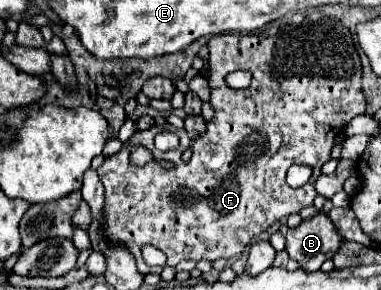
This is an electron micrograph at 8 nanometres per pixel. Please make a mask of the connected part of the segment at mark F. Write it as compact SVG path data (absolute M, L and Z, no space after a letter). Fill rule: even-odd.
M313 16L311 22L305 20L305 22L301 22L301 24L283 26L275 36L269 36L269 38L261 38L261 36L257 36L257 34L245 34L245 36L241 36L241 34L219 34L219 36L211 36L211 40L207 42L207 46L209 46L209 88L211 88L211 106L213 106L213 110L215 110L215 118L207 122L207 132L201 134L199 138L191 140L191 138L187 136L187 132L183 132L183 130L173 130L173 132L179 136L179 146L177 146L175 150L161 152L161 150L155 148L153 138L155 138L159 132L163 132L163 130L169 130L169 132L171 132L171 124L153 126L151 130L139 130L139 132L135 132L135 134L123 144L123 148L121 148L117 154L105 158L105 162L97 168L97 174L99 174L99 178L101 178L103 186L105 186L105 208L103 208L105 238L123 244L123 246L133 254L133 258L135 258L137 268L139 268L141 274L161 274L161 270L163 270L161 266L147 266L147 264L145 264L145 260L143 260L143 256L141 256L141 248L143 248L145 244L159 248L159 250L167 256L167 266L177 266L181 260L195 260L195 262L199 262L199 260L205 258L205 260L211 260L211 262L213 262L213 260L217 260L217 258L233 258L233 256L239 256L239 254L245 250L245 246L249 246L249 244L251 244L261 232L265 232L269 226L273 226L275 222L279 222L281 218L285 218L285 216L289 216L289 214L297 214L299 210L311 206L313 200L315 200L315 196L317 196L317 192L315 192L315 180L321 176L321 166L331 158L331 148L333 148L335 136L339 136L339 134L343 132L343 128L345 128L345 124L347 124L349 120L353 120L355 116L359 116L359 114L365 112L365 96L363 96L363 90L361 90L361 62L359 62L357 50L355 50L355 46L353 46L349 28L347 28L345 24L341 24L339 20L335 20L335 18L329 18L329 16ZM235 70L249 70L249 72L253 74L253 82L251 82L251 86L249 86L247 90L231 90L231 88L225 84L225 76L227 76L229 72L235 72ZM139 144L145 146L145 148L149 148L151 154L153 154L153 162L149 162L149 164L143 166L143 168L137 168L137 166L133 166L133 164L129 162L129 150L131 150L133 146L139 146ZM185 150L191 150L191 152L193 152L193 156L191 156L189 162L183 162L183 160L181 160L181 154L183 154ZM161 162L169 162L169 164L173 164L173 168L163 168ZM293 162L295 162L295 164L309 164L309 166L313 168L311 180L309 180L305 186L301 186L301 188L289 188L287 182L285 182L285 174L287 174L287 170L289 170L289 166L291 166Z

